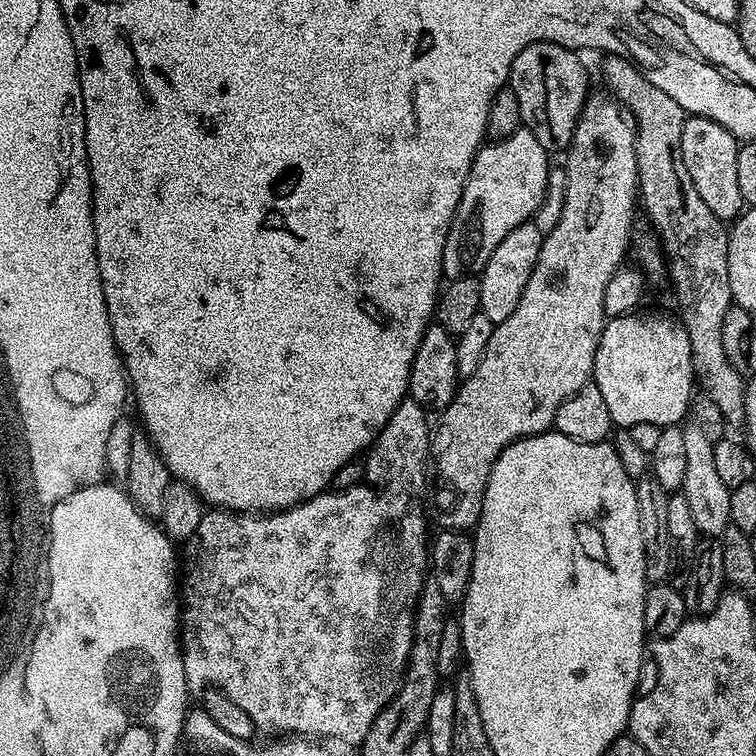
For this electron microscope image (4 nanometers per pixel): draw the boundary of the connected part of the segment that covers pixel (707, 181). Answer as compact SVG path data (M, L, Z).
M689 115L682 126L682 162L694 190L714 210L714 214L725 222L731 222L744 211L746 205L742 189L738 186L738 150L740 144L735 136L718 122L705 116Z

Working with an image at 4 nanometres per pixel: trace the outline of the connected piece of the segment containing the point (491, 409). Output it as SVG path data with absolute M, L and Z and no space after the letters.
M593 91L584 103L566 155L568 182L562 218L545 235L520 304L505 321L493 327L474 374L461 383L450 406L439 413L440 421L435 421L430 436L430 480L436 483L436 489L430 492L430 504L432 496L436 520L444 530L475 529L486 482L498 454L524 436L549 431L555 425L558 406L593 379L595 351L606 323L606 282L625 263L624 251L632 236L636 208L638 212L640 176L636 165L636 121L631 112L607 91Z

